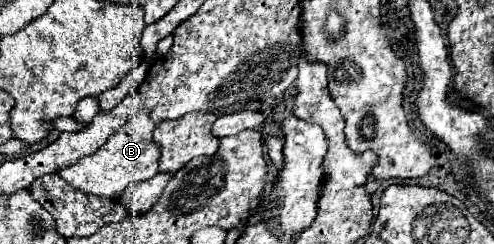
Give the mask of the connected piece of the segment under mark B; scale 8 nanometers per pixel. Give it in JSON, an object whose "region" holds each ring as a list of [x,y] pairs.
{"region":[[[140,109],[134,113],[120,131],[116,131],[96,153],[82,157],[78,163],[58,169],[58,175],[64,177],[72,187],[82,189],[92,195],[102,195],[102,197],[120,197],[124,189],[128,189],[136,181],[144,181],[156,175],[158,171],[158,159],[160,159],[160,149],[152,139],[152,133],[158,125],[152,121],[148,109]]]}

